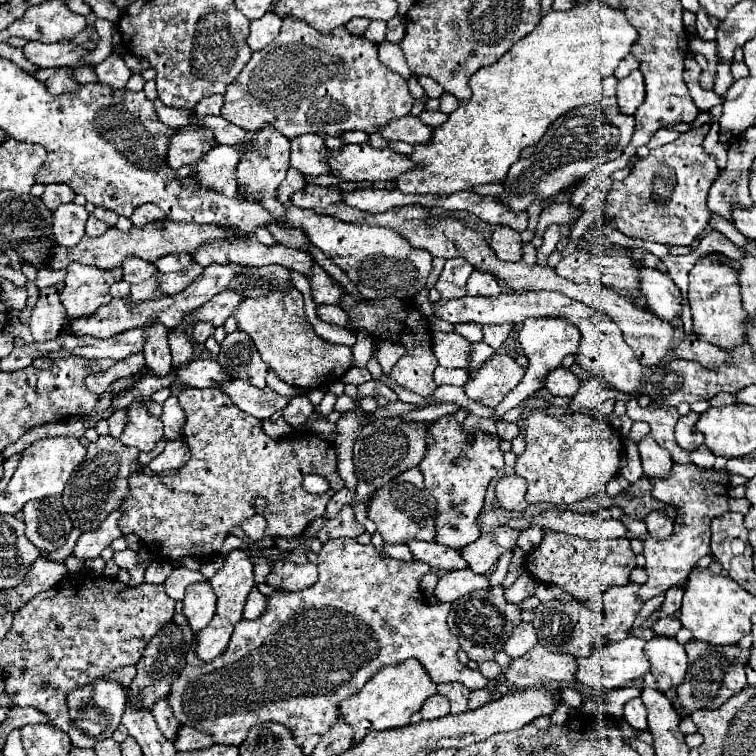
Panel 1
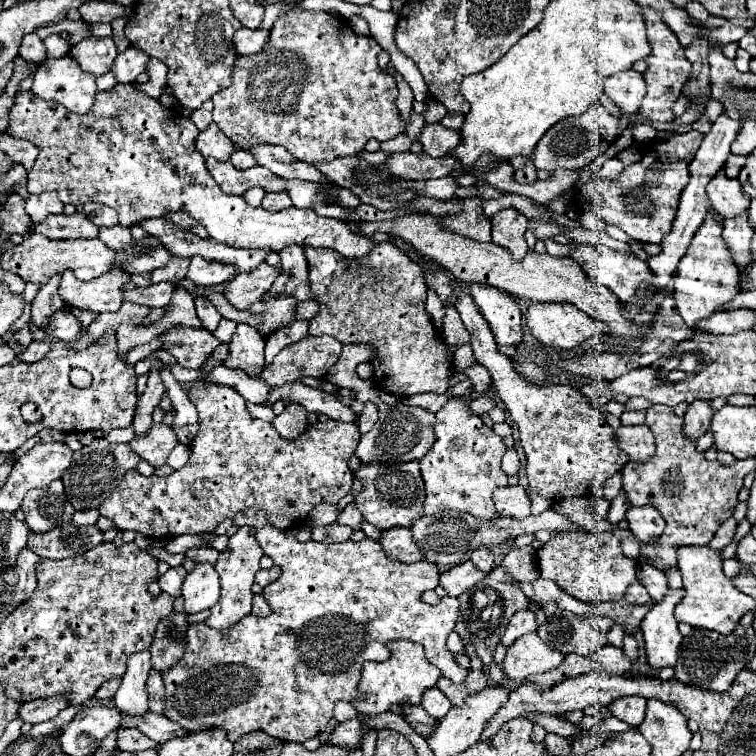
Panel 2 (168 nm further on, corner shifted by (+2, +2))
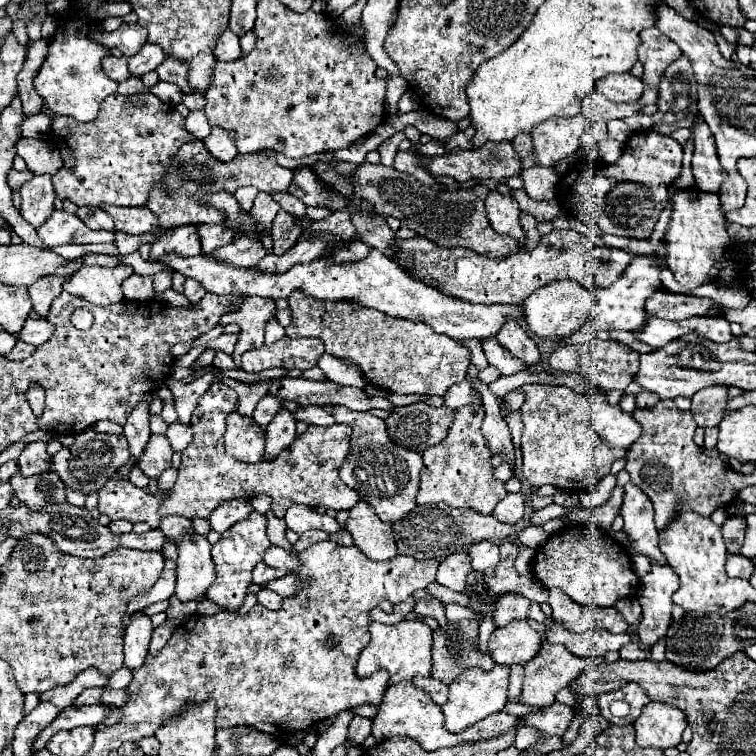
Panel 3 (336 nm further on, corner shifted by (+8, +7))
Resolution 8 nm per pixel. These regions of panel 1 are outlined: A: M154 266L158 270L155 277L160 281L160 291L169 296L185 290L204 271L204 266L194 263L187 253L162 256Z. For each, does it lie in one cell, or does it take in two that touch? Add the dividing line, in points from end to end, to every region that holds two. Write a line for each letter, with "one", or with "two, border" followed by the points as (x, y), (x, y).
A: two, border (193, 263), (182, 270), (164, 273), (157, 271)

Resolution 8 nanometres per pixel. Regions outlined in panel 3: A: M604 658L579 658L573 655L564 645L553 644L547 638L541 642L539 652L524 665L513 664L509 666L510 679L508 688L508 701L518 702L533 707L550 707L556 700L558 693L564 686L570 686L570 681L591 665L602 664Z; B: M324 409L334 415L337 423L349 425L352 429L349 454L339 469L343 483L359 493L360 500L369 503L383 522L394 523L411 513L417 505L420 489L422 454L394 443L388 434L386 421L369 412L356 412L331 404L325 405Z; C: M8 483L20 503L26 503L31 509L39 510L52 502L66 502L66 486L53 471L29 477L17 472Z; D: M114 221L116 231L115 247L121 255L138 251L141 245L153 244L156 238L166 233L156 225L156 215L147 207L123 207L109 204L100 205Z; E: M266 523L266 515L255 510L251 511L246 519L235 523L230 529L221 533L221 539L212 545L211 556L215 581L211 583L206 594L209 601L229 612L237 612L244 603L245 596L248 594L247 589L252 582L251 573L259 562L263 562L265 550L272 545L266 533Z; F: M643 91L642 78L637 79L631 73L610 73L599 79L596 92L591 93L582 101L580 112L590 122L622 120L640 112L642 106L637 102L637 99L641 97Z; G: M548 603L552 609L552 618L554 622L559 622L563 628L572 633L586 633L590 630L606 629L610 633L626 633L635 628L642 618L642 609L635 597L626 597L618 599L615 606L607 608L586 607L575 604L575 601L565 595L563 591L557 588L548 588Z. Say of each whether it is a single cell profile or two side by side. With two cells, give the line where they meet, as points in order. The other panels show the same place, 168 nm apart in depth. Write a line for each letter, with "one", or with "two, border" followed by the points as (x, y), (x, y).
A: two, border (524, 665), (523, 677), (517, 697), (518, 701)
B: one
C: one
D: two, border (116, 232), (152, 232), (156, 237)
E: one
F: two, border (596, 92), (599, 91), (609, 101), (614, 103), (636, 102)
G: two, border (615, 606), (614, 608), (632, 627)

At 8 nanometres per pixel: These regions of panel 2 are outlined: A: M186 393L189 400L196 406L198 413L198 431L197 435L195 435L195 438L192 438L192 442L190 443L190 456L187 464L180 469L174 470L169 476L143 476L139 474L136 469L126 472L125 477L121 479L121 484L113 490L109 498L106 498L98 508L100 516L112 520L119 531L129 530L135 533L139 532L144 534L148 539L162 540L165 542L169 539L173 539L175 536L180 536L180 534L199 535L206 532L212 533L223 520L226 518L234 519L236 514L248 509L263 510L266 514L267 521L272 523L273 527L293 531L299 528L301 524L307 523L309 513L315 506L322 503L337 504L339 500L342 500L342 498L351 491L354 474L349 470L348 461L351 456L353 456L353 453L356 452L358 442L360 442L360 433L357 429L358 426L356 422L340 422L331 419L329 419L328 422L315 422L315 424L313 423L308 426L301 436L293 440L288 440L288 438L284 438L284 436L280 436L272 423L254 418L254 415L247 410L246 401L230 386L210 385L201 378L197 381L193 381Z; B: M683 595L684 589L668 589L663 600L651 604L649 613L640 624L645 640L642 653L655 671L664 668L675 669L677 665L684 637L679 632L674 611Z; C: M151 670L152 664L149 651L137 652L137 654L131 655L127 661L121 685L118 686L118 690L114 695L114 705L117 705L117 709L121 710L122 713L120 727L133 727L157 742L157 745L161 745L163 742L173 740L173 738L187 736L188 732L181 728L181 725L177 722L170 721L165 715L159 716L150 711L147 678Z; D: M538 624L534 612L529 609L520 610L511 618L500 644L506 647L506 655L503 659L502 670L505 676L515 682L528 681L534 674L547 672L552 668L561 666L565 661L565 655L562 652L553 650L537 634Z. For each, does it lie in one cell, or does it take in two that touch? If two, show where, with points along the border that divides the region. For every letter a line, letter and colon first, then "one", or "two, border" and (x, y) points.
A: one
B: one
C: two, border (149, 710), (140, 719), (122, 713)
D: two, border (536, 631), (526, 633), (506, 648)

